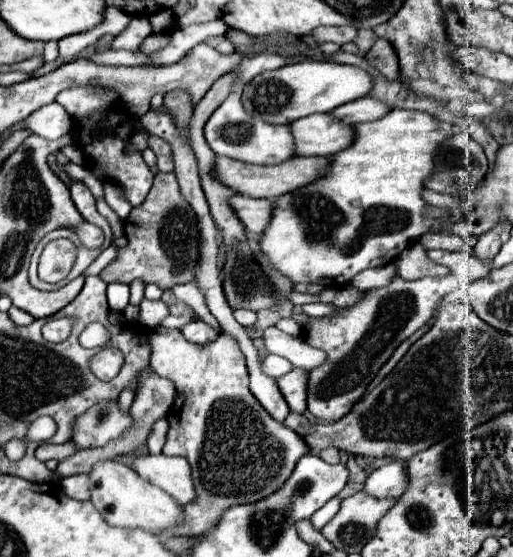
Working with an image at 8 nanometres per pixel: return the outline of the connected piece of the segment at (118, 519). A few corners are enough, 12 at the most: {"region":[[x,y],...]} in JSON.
{"region":[[120,461],[94,463],[90,499],[110,525],[182,521],[168,493]]}

